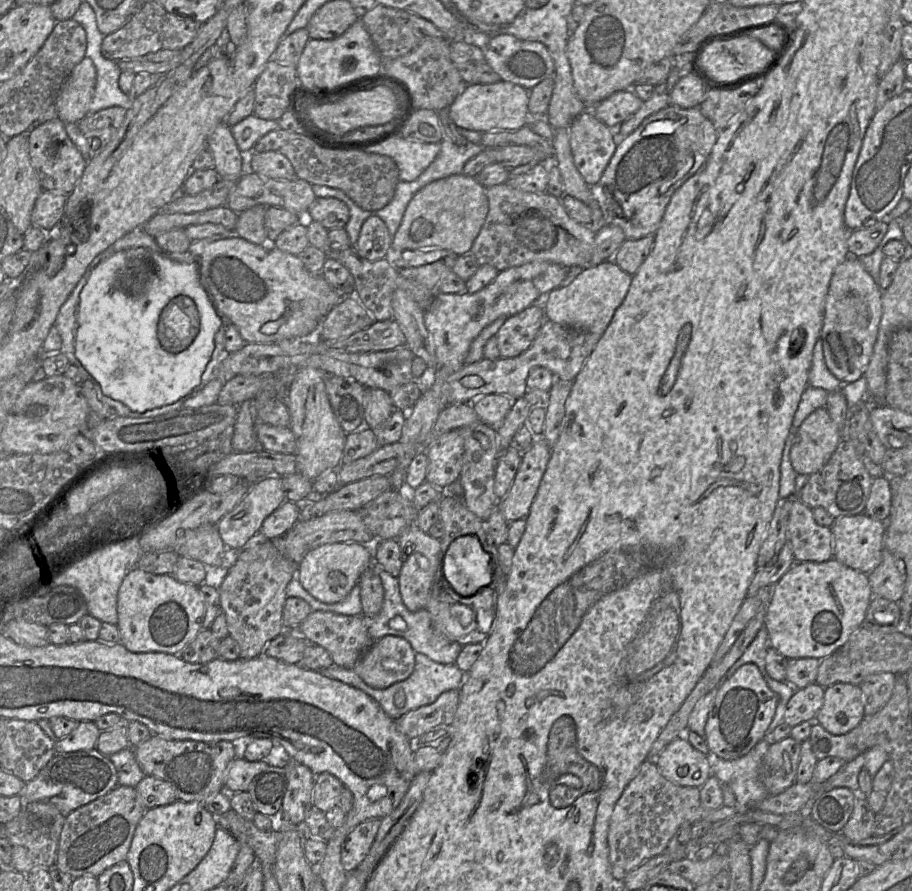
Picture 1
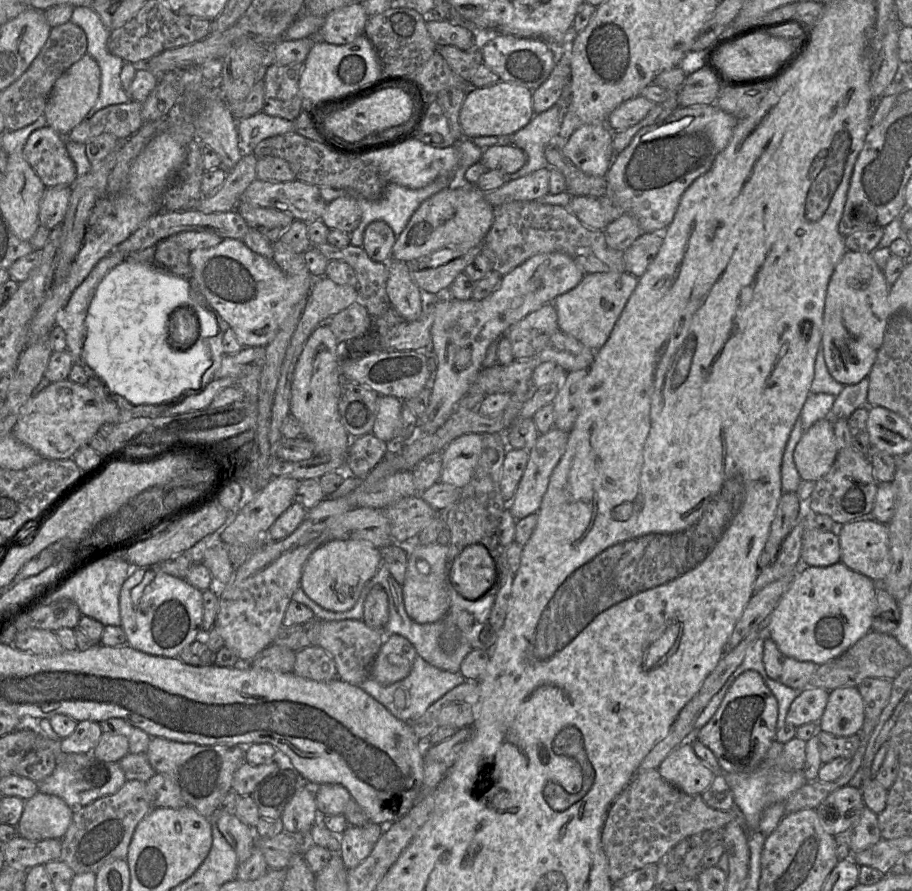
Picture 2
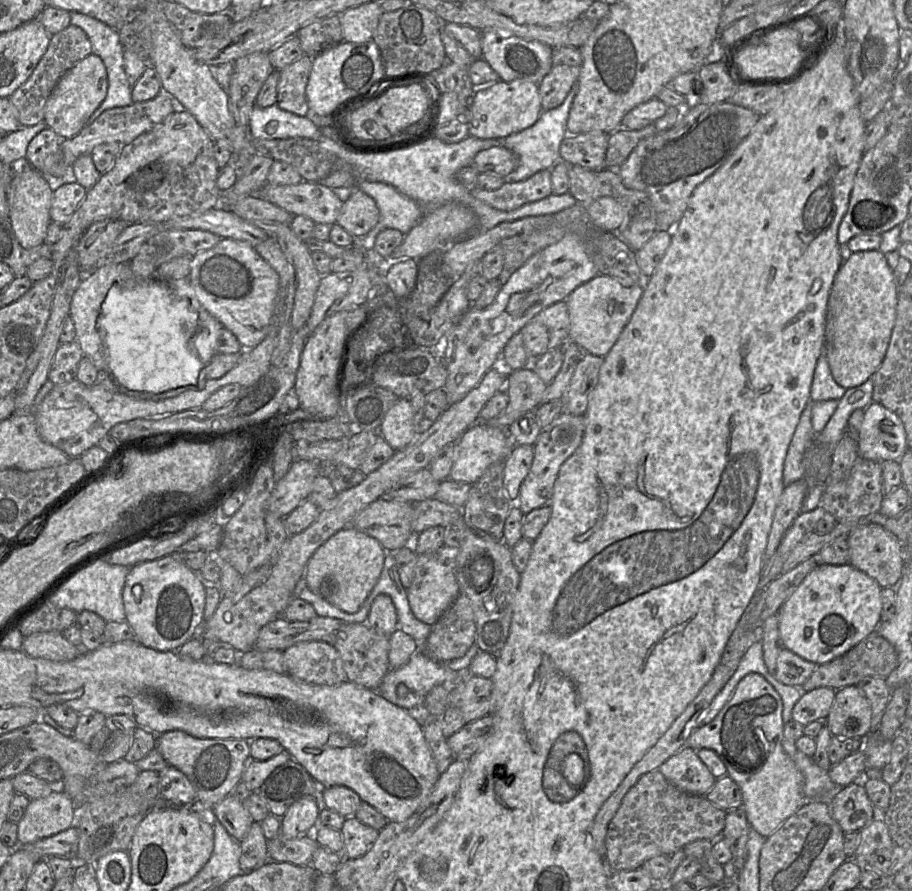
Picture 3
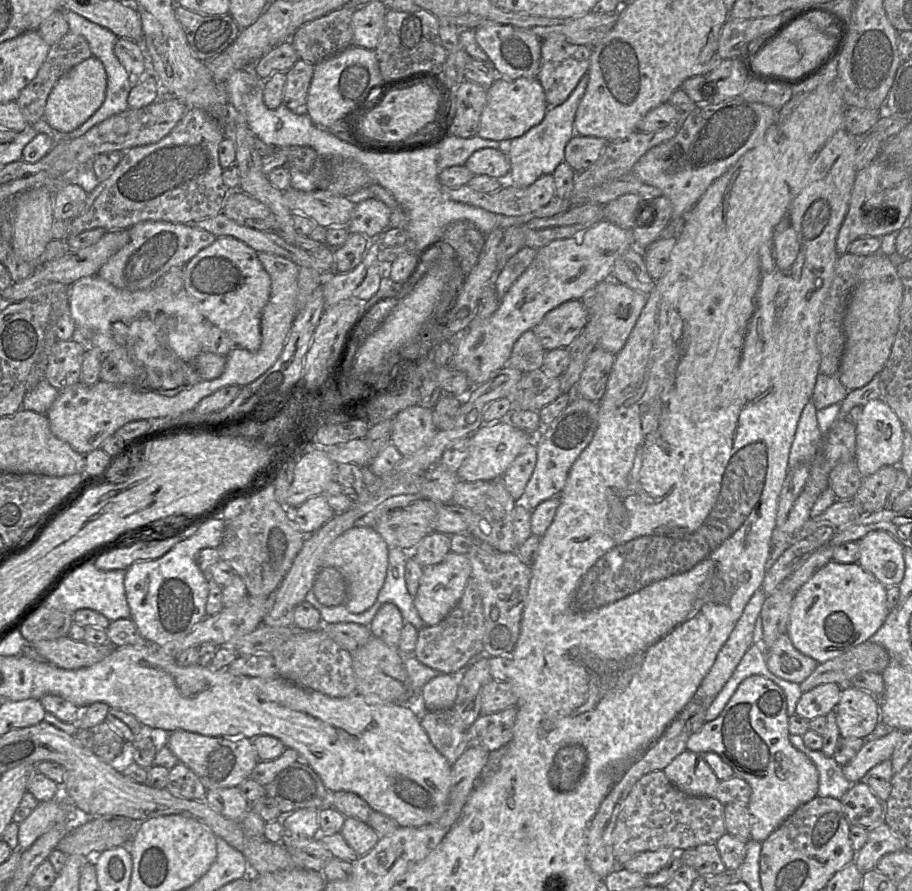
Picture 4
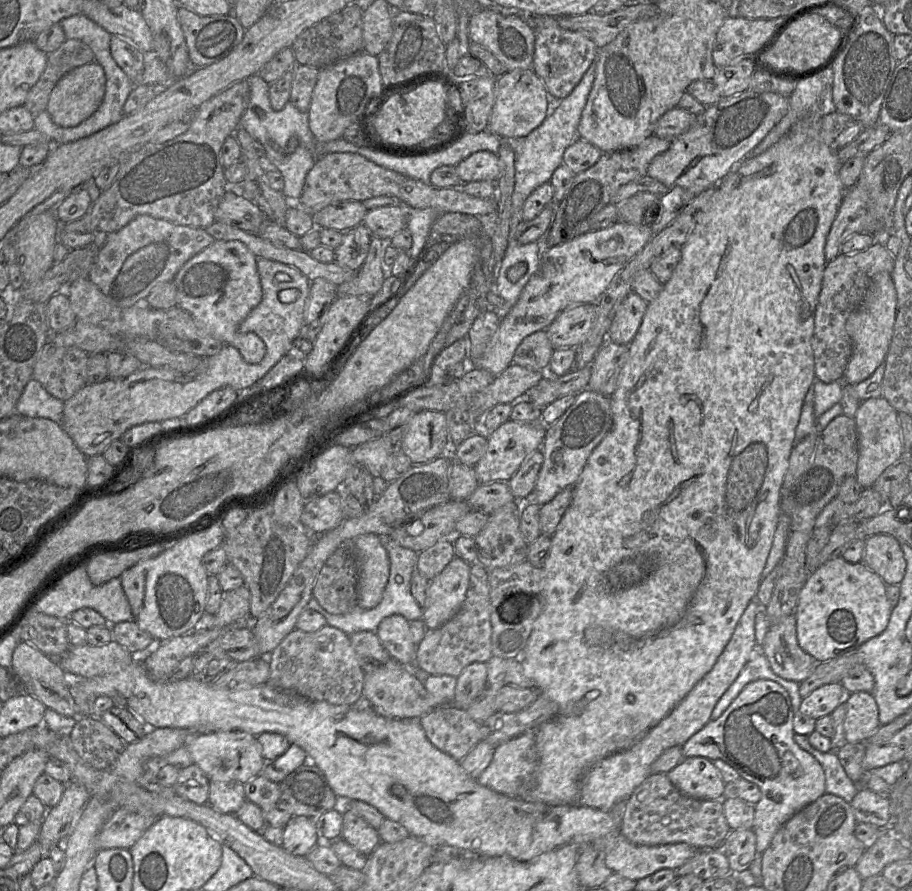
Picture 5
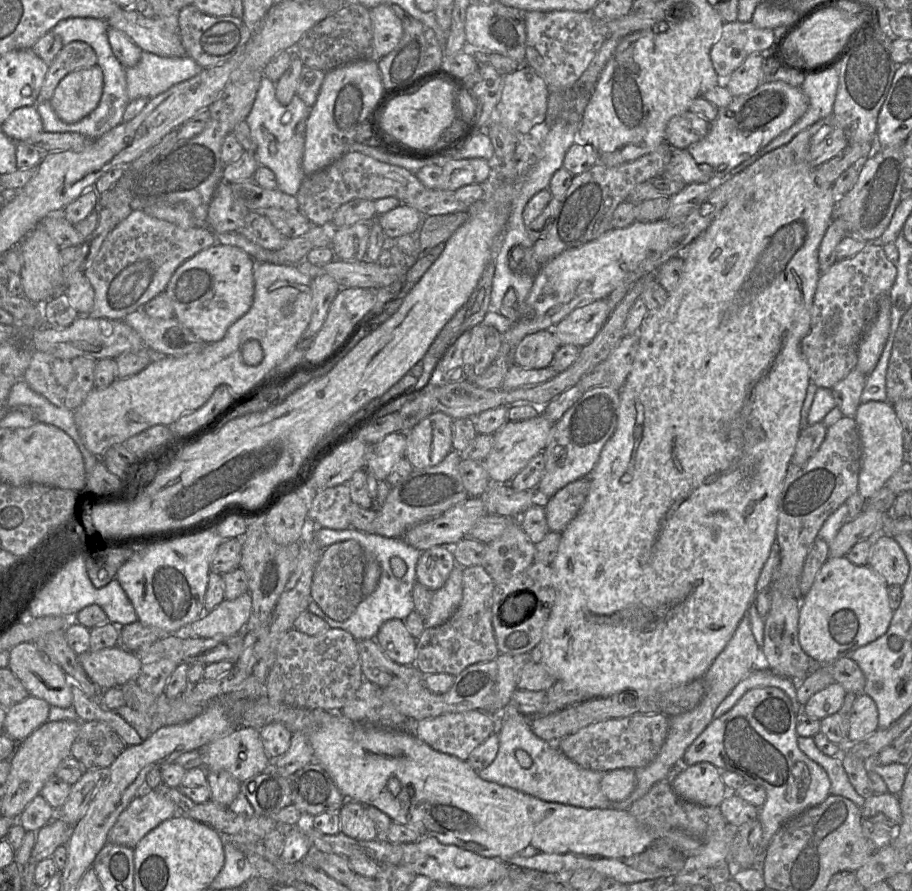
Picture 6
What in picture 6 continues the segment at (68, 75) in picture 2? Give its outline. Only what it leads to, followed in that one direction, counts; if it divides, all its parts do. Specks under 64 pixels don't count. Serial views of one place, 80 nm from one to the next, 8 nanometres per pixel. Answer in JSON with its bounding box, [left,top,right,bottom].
[50,65,104,123]

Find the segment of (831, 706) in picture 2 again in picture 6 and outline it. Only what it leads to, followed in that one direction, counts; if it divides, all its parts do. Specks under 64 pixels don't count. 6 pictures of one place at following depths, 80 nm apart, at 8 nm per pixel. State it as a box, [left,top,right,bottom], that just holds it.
[848,694,878,744]

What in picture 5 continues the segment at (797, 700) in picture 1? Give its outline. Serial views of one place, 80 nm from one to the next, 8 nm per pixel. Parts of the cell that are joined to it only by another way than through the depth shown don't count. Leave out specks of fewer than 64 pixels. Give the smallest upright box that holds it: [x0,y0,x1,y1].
[799,682,845,719]

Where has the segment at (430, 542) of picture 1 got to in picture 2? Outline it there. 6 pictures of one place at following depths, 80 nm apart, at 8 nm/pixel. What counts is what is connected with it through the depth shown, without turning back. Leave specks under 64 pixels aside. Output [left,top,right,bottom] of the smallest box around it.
[402,539,450,624]

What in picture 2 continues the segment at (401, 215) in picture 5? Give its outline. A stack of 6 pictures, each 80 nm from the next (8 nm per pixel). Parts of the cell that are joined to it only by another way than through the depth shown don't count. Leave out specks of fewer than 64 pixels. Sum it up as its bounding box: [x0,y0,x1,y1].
[321,193,361,233]

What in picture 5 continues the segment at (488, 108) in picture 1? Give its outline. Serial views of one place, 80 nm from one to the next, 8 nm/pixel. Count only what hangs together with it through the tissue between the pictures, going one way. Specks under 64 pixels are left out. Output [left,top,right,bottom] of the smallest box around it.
[487,68,549,139]

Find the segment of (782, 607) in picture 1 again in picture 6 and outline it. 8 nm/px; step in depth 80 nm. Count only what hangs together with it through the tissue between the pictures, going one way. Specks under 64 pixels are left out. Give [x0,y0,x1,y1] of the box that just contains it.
[799,556,893,663]

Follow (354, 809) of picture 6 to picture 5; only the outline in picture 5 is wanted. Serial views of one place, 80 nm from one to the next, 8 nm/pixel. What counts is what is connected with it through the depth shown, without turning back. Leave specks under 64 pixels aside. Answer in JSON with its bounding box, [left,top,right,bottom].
[341,808,381,854]

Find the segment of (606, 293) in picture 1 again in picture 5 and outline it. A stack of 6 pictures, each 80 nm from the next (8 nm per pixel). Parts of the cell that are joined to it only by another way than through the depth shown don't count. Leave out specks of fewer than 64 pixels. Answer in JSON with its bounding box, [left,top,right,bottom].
[607,291,648,345]

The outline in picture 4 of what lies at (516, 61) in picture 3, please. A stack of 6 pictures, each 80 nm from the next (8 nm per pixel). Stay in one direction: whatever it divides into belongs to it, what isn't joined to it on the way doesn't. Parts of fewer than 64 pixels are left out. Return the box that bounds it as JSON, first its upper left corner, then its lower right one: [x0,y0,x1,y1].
[475,24,542,79]

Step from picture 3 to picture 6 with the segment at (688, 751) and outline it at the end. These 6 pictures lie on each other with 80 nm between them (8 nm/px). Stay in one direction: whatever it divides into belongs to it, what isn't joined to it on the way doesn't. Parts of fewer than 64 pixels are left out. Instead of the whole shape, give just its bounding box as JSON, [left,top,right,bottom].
[672,762,728,807]

